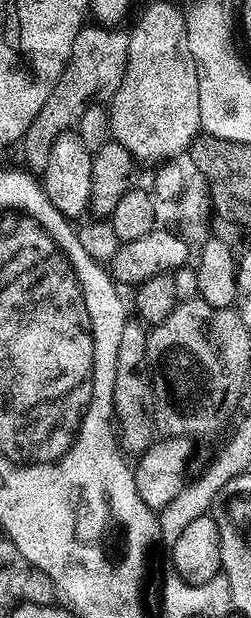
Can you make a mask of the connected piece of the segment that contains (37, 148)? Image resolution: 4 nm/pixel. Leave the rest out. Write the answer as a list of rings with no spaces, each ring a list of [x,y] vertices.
[[[84,25],[80,33],[76,33],[76,41],[72,41],[72,53],[68,57],[68,65],[56,81],[56,89],[48,93],[48,101],[36,113],[36,121],[28,125],[22,135],[20,148],[26,158],[25,166],[31,172],[41,173],[48,165],[48,156],[52,153],[52,145],[56,145],[56,137],[65,131],[74,131],[86,110],[94,104],[109,104],[114,94],[124,81],[126,67],[130,64],[130,36],[114,25]]]

